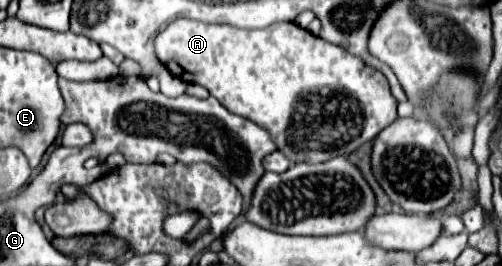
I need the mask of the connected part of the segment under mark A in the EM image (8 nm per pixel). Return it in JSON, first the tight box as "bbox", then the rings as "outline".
{"bbox":[154,18,398,172],"outline":[[[180,18],[156,36],[154,46],[158,60],[172,76],[208,88],[224,108],[232,110],[232,114],[240,114],[270,132],[278,148],[278,152],[272,152],[262,160],[264,168],[270,172],[286,172],[292,162],[316,164],[346,156],[364,142],[370,142],[380,128],[386,128],[396,120],[398,102],[382,72],[366,66],[358,56],[328,44],[294,22],[272,24],[262,30],[242,30],[228,24],[204,24]]]}

